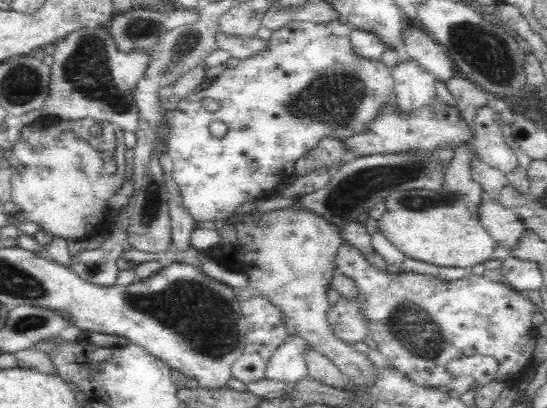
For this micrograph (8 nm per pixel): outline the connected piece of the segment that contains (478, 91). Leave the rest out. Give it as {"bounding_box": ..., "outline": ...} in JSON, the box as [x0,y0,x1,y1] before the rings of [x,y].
{"bounding_box":[445,75,492,129],"outline":[[[462,75],[448,78],[445,83],[457,102],[459,112],[462,112],[473,129],[475,109],[478,106],[487,105],[492,95],[468,78],[464,79]]]}

